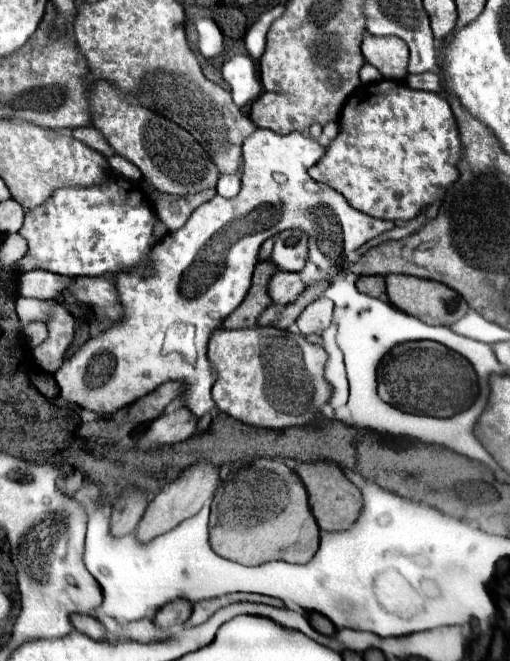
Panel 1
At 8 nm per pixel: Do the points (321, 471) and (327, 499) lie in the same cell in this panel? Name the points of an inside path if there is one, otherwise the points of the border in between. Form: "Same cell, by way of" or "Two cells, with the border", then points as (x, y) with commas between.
Same cell, by way of (333, 483)

